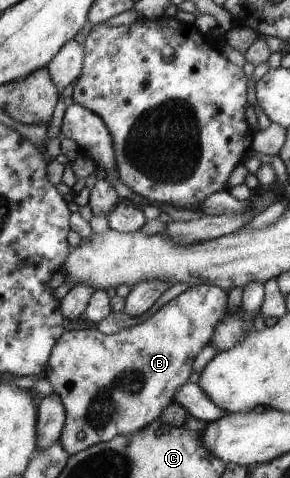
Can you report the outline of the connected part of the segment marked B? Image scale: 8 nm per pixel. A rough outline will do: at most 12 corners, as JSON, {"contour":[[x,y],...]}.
{"contour":[[195,285],[66,331],[42,377],[70,455],[159,419],[228,309]]}

